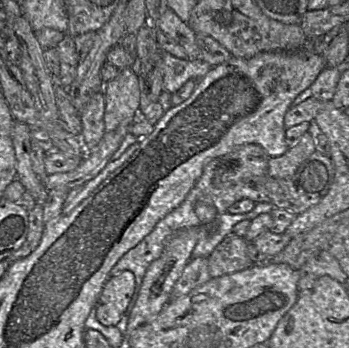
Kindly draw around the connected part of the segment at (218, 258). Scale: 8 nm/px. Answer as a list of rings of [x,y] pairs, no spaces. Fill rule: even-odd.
[[[226,236],[208,257],[211,278],[245,270],[255,265],[248,256],[248,245],[245,237]]]

